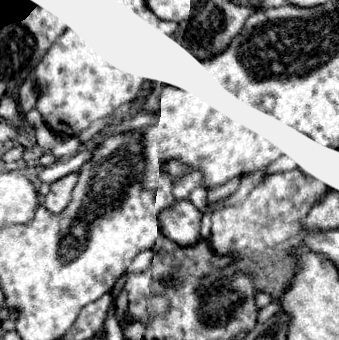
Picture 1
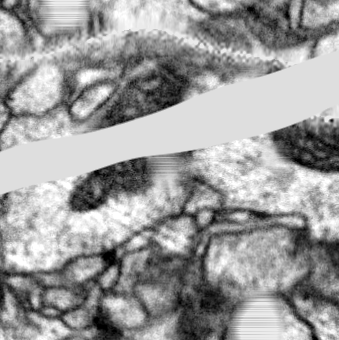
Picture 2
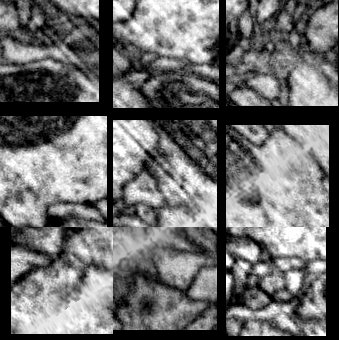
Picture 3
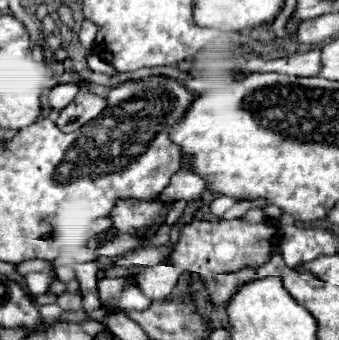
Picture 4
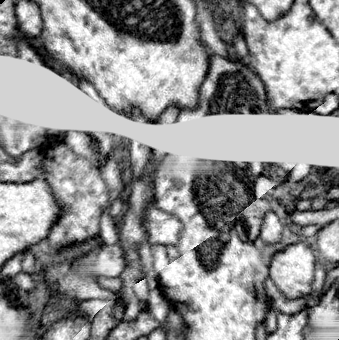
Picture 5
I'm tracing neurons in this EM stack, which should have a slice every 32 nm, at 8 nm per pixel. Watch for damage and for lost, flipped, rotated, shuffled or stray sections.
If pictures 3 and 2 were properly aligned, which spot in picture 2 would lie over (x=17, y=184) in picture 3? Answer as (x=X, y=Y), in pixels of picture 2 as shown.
(x=334, y=199)

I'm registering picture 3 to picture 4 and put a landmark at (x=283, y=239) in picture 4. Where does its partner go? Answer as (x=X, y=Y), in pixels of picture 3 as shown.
(x=60, y=231)

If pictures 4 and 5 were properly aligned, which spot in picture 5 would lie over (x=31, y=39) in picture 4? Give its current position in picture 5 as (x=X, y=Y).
(x=331, y=220)

